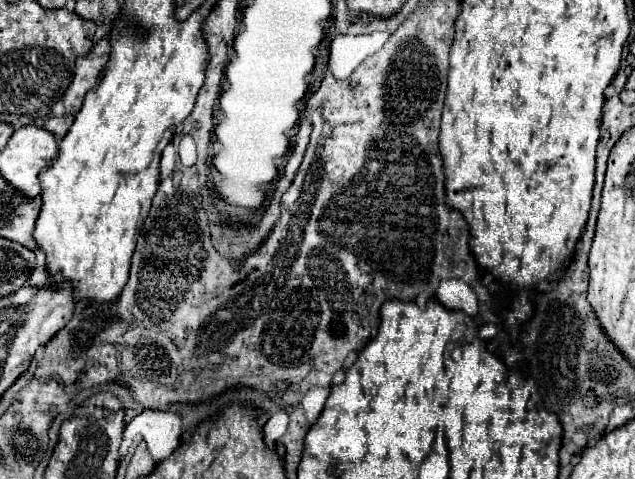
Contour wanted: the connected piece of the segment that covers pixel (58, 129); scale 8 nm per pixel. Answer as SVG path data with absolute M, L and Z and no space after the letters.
M65 114L65 116L49 118L49 120L43 124L43 128L45 128L47 132L51 132L57 140L61 140L61 138L67 134L67 130L71 128L71 124L73 124L73 116Z

